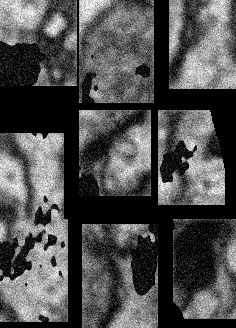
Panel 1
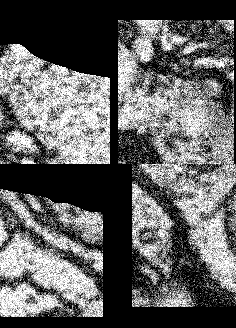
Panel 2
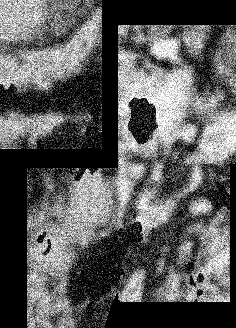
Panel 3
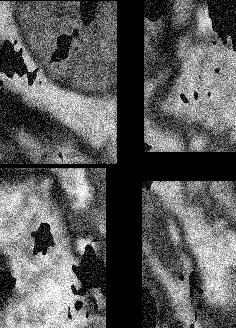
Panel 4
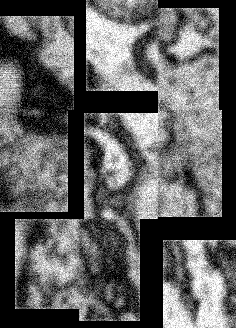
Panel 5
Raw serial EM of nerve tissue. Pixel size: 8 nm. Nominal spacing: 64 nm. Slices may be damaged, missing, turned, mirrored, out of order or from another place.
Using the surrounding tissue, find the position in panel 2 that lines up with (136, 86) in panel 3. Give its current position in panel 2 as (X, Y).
(103, 125)

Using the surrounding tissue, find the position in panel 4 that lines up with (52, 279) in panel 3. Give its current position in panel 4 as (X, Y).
(28, 280)

